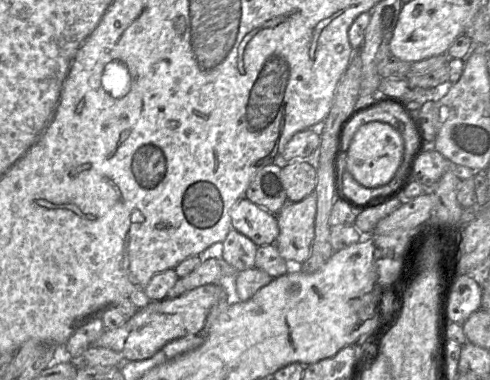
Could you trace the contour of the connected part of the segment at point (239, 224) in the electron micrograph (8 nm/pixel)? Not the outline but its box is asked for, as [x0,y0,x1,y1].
[230,197,279,247]

